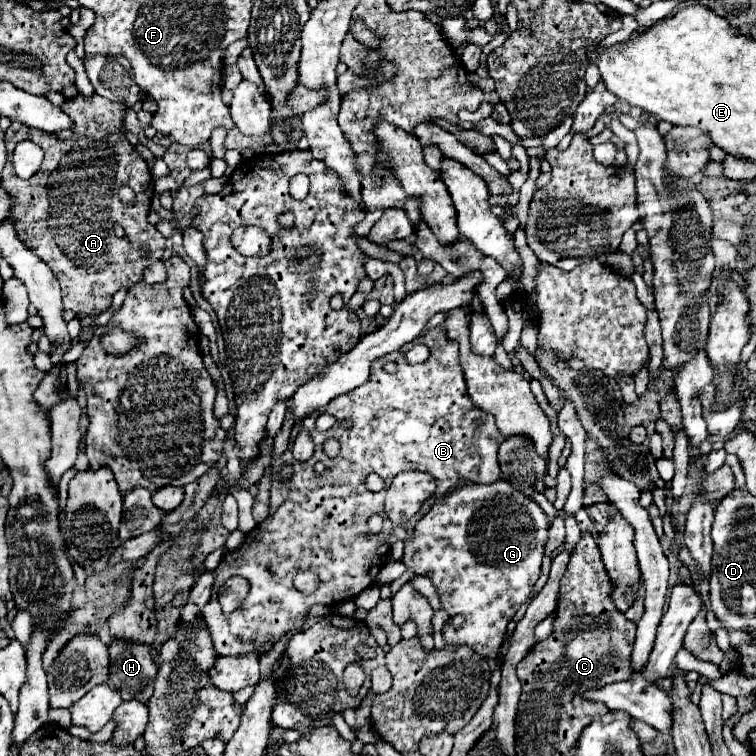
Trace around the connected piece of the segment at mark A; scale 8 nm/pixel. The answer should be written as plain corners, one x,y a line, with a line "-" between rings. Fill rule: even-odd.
78,94
74,98
68,98
62,104
62,110
70,116
73,123
74,135
69,140
61,140
53,133
28,128
20,122
12,122
12,126
6,130
8,158
12,158
18,142
30,140
45,152
39,172
50,174
36,174
28,180
20,180
12,172
12,162
8,160
2,176
10,178
6,186
14,198
12,218
16,234
20,236
24,246
30,248
40,260
44,260
56,274
62,286
64,310
72,310
78,314
78,320
84,326
80,332
80,342
88,342
92,338
92,330
88,330
86,326
104,308
110,306
112,296
120,288
128,288
140,282
142,272
154,260
162,258
166,240
156,230
156,226
148,222
150,200
154,196
154,180
146,160
136,152
122,130
128,106
124,102
106,100
98,94
90,98
-
62,156
82,158
72,160
80,162
78,166
55,170
-
122,186
130,186
134,190
134,202
124,204
118,198
118,190
-
114,224
120,224
124,228
126,238
118,238
114,234
-
142,246
150,246
148,254
142,254

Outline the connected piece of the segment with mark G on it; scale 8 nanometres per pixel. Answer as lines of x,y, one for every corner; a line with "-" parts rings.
504,480
494,484
464,484
442,498
442,502
436,502
432,510
422,520
418,520
414,538
406,542
402,562
418,576
428,576
434,582
442,600
442,610
450,612
450,616
462,614
466,618
460,630
448,628
448,634
444,634
448,644
466,644
484,658
496,658
498,648
504,642
508,622
528,600
532,586
540,578
548,528
550,522
542,508

